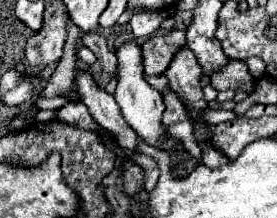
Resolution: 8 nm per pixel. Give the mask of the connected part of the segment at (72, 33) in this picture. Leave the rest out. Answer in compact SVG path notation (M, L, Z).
M71 20L67 24L67 46L65 46L65 52L63 52L63 58L57 66L57 70L53 72L53 76L49 78L49 84L45 86L43 90L43 96L61 96L61 92L67 92L71 88L71 82L73 82L73 76L75 76L75 70L77 70L77 56L75 56L75 44L77 44L77 38L81 36L81 28L77 28Z

